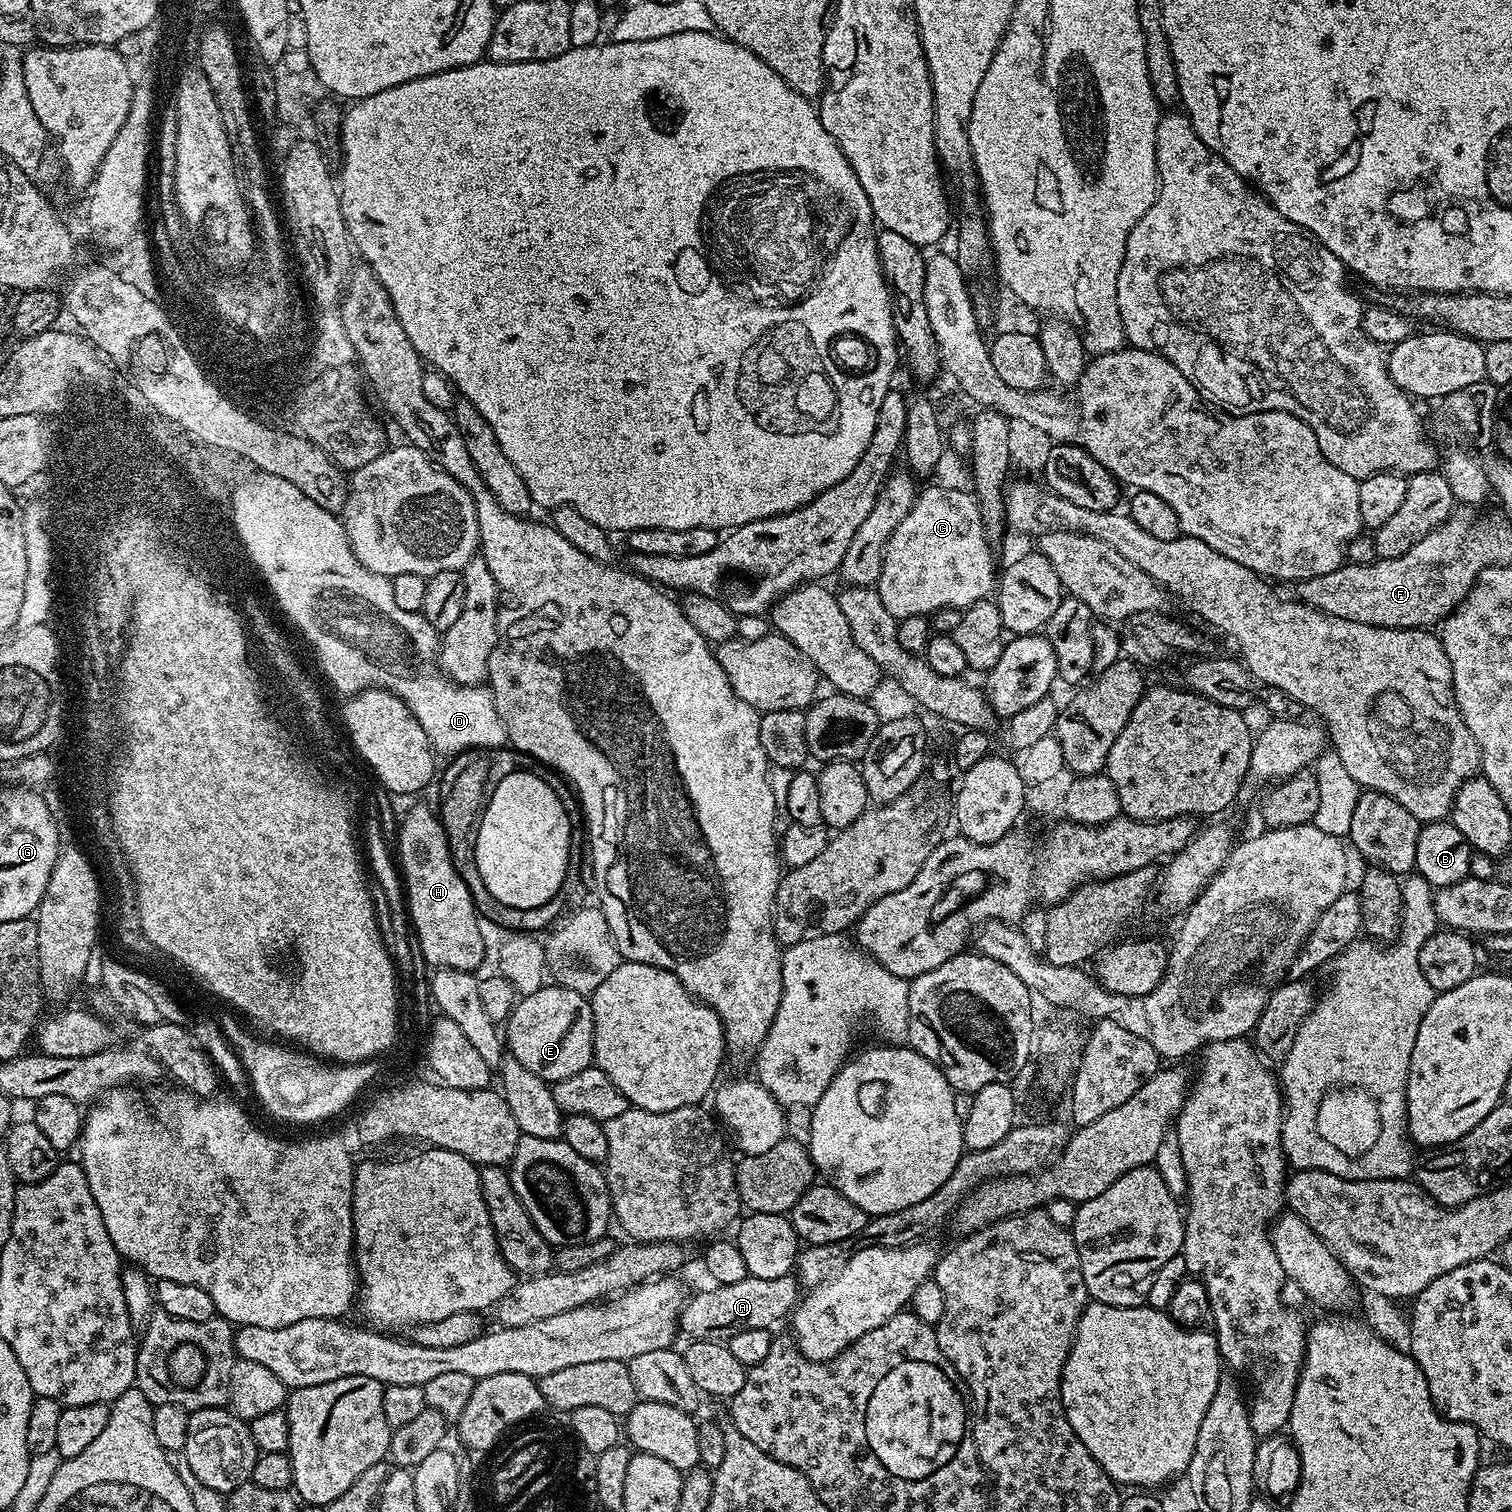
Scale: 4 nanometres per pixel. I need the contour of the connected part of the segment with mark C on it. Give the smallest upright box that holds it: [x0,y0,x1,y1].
[875,486,998,621]

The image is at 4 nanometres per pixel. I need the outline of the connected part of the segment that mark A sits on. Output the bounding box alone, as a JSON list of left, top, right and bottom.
[679,1274,798,1342]

